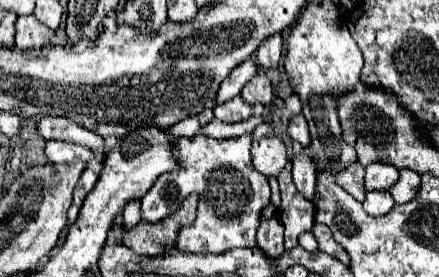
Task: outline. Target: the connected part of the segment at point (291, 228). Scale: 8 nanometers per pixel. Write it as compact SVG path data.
M291 162L277 176L281 188L281 206L277 210L277 218L285 228L285 250L297 246L297 238L303 232L311 232L315 224L315 206L299 194L291 178Z

